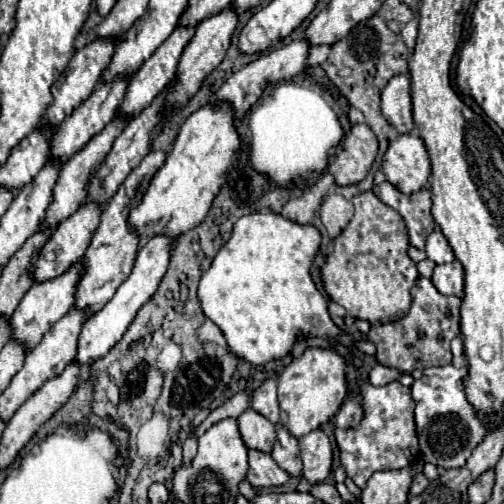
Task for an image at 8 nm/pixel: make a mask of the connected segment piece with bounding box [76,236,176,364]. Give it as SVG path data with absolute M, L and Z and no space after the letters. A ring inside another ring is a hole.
M150 236L150 238L146 238L146 242L142 244L142 248L138 252L132 274L118 286L112 300L84 324L80 340L78 340L78 356L76 356L76 360L80 364L88 364L92 360L102 358L124 336L124 332L132 324L136 312L154 296L160 280L164 278L164 274L168 270L168 262L170 262L174 242L176 240L172 236Z

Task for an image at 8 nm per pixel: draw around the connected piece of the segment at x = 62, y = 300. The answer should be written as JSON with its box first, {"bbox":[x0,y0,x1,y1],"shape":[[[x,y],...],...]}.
{"bbox":[10,256,84,350],"shape":[[[84,256],[74,262],[64,274],[52,278],[52,280],[44,280],[44,282],[36,282],[22,298],[22,302],[18,304],[16,312],[10,318],[12,324],[12,336],[16,340],[20,340],[24,344],[26,350],[32,350],[44,336],[44,332],[48,332],[52,328],[52,324],[56,324],[72,306],[74,306],[74,296],[76,296],[76,284],[80,280],[80,276],[84,274]]]}

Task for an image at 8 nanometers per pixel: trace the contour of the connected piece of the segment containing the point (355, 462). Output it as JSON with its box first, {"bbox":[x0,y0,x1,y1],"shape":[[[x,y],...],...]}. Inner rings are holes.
{"bbox":[334,380,420,488],"shape":[[[366,380],[360,384],[360,394],[364,420],[360,420],[356,428],[336,428],[334,434],[340,448],[340,462],[346,468],[346,476],[350,476],[356,486],[364,488],[366,480],[378,470],[400,470],[410,466],[410,462],[418,458],[420,448],[414,424],[414,400],[408,386],[402,386],[398,380],[386,386],[372,386]]]}

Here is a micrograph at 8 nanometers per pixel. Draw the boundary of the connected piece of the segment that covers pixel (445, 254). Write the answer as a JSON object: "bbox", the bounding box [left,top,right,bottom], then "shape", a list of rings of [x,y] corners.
{"bbox":[426,228,454,264],"shape":[[[434,228],[434,232],[428,236],[426,254],[434,264],[446,264],[446,262],[454,260],[454,252],[452,252],[452,248],[440,228]]]}

